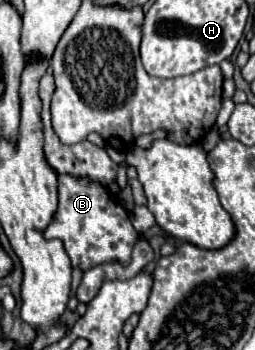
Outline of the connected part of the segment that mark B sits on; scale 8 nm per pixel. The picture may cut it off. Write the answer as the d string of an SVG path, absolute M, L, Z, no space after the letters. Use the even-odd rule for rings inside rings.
M58 176L58 210L56 210L56 220L48 226L48 232L44 236L50 238L60 238L64 240L64 248L72 260L74 268L94 268L96 264L102 262L112 262L120 260L122 264L128 264L132 246L138 240L138 232L134 230L130 222L130 214L106 192L96 182L90 180L80 180L74 176Z

